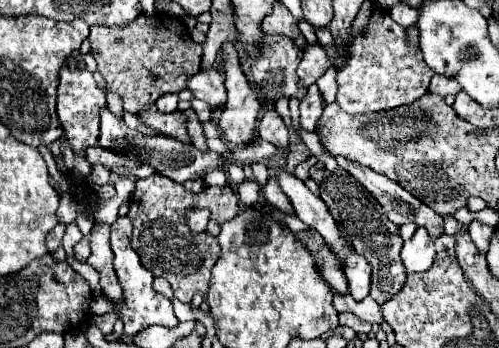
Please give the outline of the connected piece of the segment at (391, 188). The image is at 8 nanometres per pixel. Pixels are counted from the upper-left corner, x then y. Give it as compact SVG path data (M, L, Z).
M336 157L336 161L338 161L338 165L340 165L344 171L348 171L352 177L356 177L356 181L360 181L360 185L364 185L364 189L368 189L368 193L372 193L372 197L376 197L376 201L380 201L384 213L388 215L388 219L390 219L392 223L404 225L404 223L414 221L416 225L426 227L426 231L428 231L430 237L442 235L442 217L440 217L438 213L434 213L428 205L420 203L412 193L404 191L396 181L392 181L390 177L386 177L386 175L382 175L382 173L376 173L376 171L372 171L372 169L360 165L360 163L348 161L346 157Z

